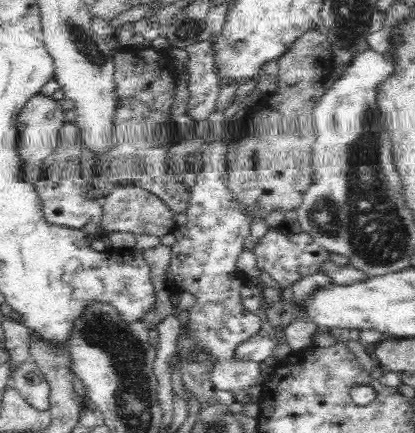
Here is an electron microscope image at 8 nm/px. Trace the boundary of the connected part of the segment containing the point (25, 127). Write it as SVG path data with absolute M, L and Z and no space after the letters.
M41 93L35 95L23 106L16 121L17 143L16 149L21 160L22 181L34 185L41 183L43 177L42 163L49 157L59 144L58 131L67 121L66 112L62 110L57 100Z

